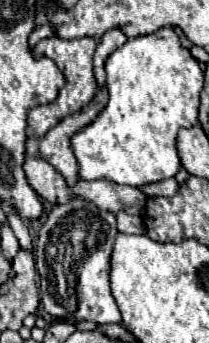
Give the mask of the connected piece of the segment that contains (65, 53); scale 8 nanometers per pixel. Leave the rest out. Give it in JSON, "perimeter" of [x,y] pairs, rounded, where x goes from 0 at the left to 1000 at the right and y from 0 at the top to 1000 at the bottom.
{"perimeter":[[[244,108],[244,114],[206,114],[206,120],[177,125],[167,160],[177,166],[225,160],[234,172],[254,172],[263,190],[282,195],[282,207],[321,230],[311,254],[292,259],[282,283],[254,300],[196,306],[196,312],[167,312],[167,318],[139,324],[139,347],[129,347],[139,353],[139,370],[158,382],[177,382],[187,399],[206,399],[292,347],[311,347],[311,341],[388,324],[455,283],[455,271],[464,271],[464,236],[445,224],[445,155],[455,155],[474,120],[483,120],[474,108],[388,108],[388,114],[340,114],[340,120],[311,120],[311,114],[282,114],[282,108]]]}

